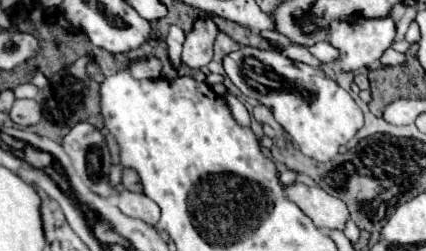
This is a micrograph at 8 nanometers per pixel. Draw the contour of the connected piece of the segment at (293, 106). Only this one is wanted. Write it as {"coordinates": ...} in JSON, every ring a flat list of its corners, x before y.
{"coordinates":[[241,47,239,51,229,53,223,59,223,67,241,93,267,105,273,111,275,121,291,135,301,153,319,163,333,159,339,147,347,145,363,127,363,111,359,105,321,69,291,61,271,49,261,51,253,47]]}

